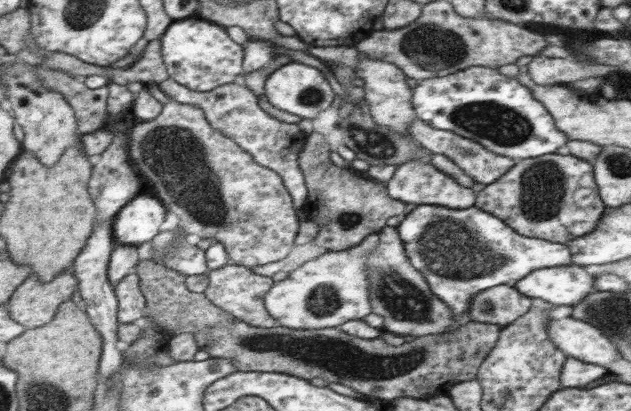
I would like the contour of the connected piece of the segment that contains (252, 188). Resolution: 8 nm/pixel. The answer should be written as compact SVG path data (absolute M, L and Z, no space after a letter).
M170 101L155 120L138 124L131 132L133 159L153 181L159 197L176 213L187 233L199 235L225 246L232 263L252 270L256 266L285 259L293 247L299 229L299 219L293 211L289 189L276 172L259 165L247 150L225 134L213 129L196 105Z

